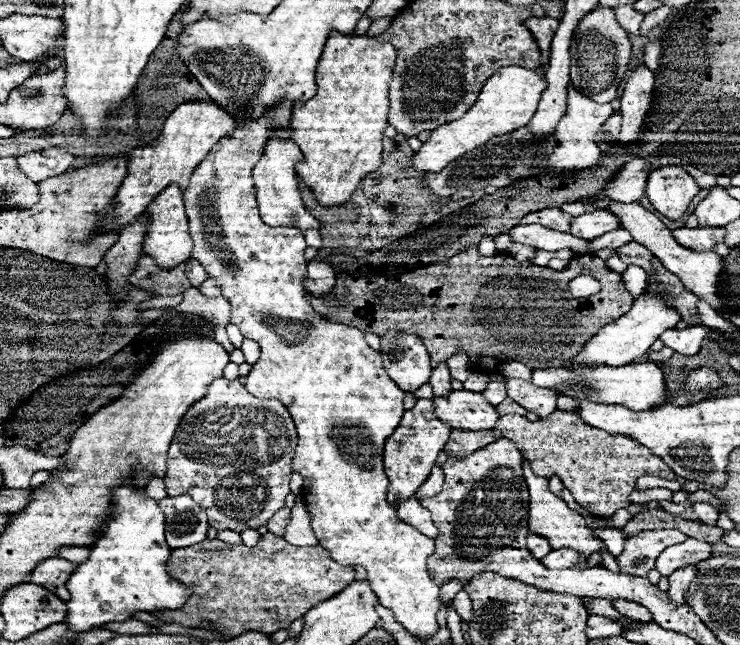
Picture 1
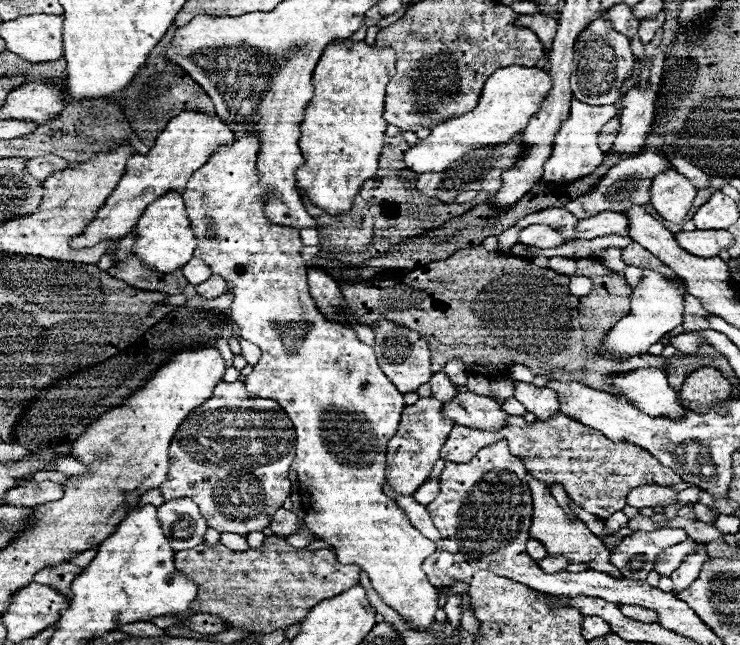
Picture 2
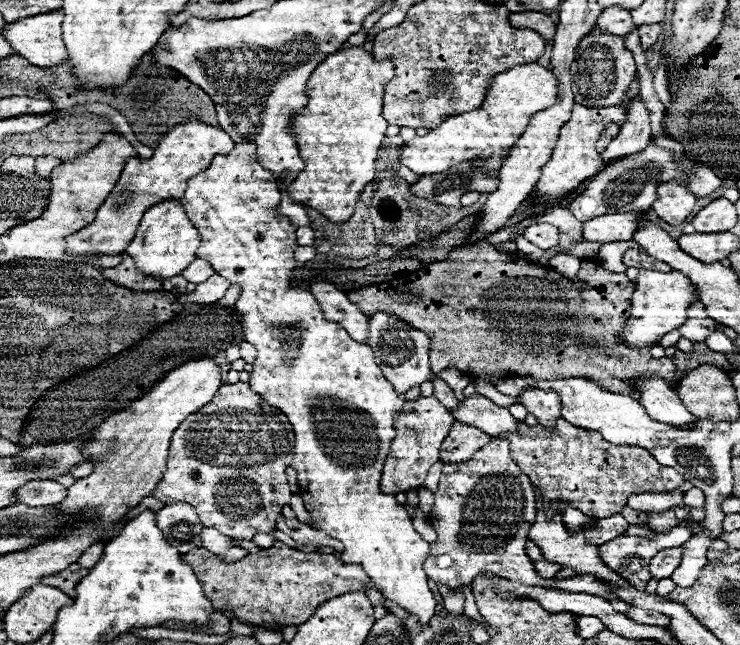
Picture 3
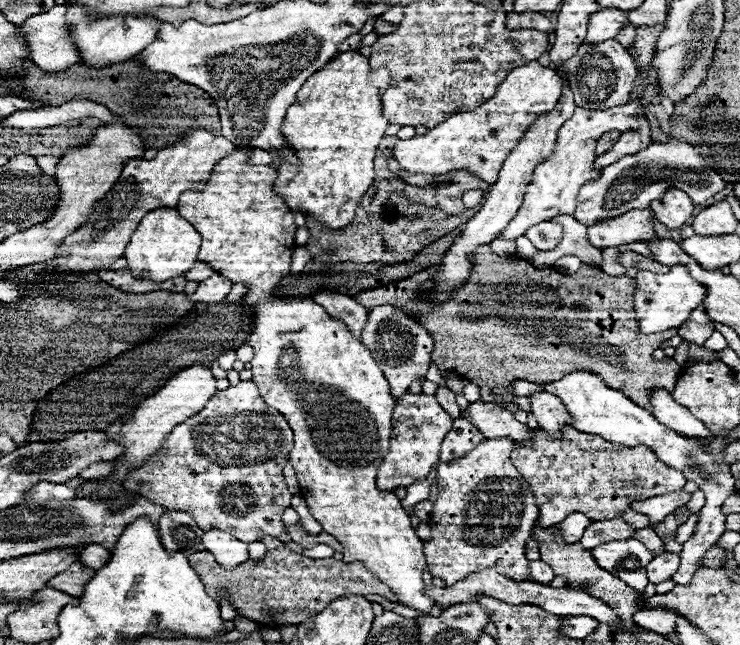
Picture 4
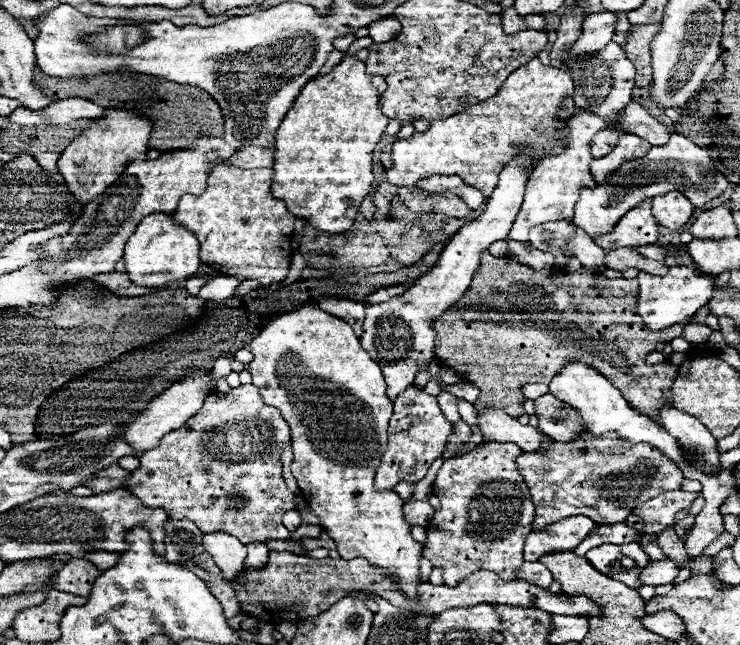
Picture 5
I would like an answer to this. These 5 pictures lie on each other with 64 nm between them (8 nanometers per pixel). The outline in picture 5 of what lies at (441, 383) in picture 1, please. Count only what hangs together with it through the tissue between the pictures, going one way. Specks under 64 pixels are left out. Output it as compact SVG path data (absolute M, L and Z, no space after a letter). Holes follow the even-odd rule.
M440 392L440 394L438 394L438 404L440 404L440 408L442 408L444 416L446 416L452 424L456 424L456 422L460 420L458 410L456 410L458 398L456 398L454 394L450 394L450 392Z

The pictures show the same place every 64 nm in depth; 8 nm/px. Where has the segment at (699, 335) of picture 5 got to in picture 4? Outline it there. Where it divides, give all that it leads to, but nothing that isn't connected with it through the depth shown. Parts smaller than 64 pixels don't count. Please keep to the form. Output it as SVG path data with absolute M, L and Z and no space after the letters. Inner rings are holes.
M696 308L696 310L690 314L688 324L678 330L678 334L680 334L686 342L692 342L692 344L698 344L698 346L702 346L712 332L714 332L714 328L712 328L712 322L708 320L704 308Z

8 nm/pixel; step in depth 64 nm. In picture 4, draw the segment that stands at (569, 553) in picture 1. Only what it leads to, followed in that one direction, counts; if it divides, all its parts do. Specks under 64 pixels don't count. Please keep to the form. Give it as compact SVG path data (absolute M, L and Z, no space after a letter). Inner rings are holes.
M534 560L534 562L530 562L530 580L548 586L554 580L554 572L546 562Z

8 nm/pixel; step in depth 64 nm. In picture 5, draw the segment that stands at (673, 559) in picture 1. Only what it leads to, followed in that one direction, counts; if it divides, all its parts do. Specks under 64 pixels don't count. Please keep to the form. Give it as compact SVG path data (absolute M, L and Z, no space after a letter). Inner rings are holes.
M666 558L666 560L650 562L646 568L642 568L638 578L642 586L662 586L662 584L672 584L676 576L678 576L676 562Z

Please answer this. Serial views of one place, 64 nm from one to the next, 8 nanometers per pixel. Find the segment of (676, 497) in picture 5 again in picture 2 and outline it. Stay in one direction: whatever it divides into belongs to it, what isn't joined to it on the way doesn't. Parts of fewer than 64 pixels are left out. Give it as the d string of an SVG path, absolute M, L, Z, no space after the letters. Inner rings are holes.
M646 486L646 488L634 488L634 492L630 492L626 502L632 508L656 508L656 506L676 504L676 498L678 492L674 492L672 488Z

